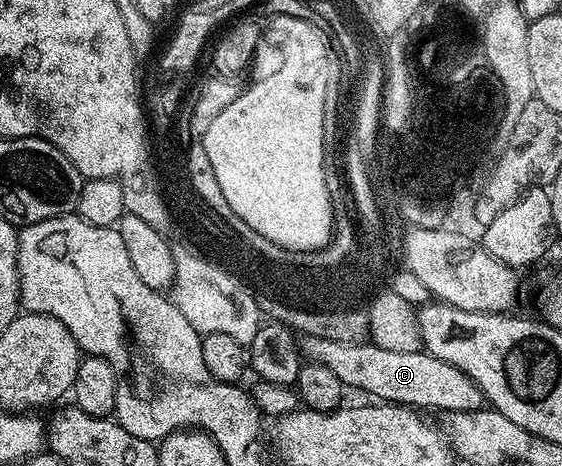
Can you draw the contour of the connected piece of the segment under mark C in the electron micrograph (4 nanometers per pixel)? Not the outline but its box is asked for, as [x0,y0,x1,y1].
[302,336,486,413]

